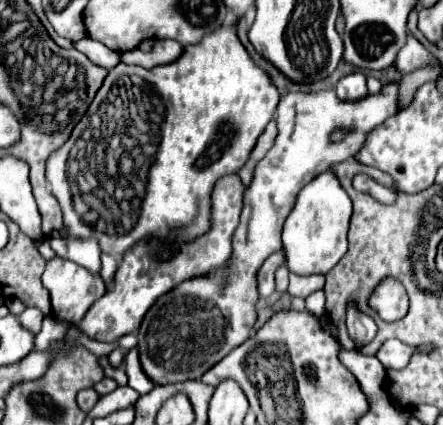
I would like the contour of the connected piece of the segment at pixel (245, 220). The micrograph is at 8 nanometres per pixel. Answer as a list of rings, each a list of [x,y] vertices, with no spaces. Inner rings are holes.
[[[392,81],[384,85],[380,93],[368,93],[368,97],[362,97],[360,101],[340,101],[336,97],[336,91],[332,89],[316,91],[316,93],[292,91],[280,97],[280,103],[276,107],[276,125],[278,125],[276,143],[266,153],[266,157],[258,161],[252,183],[244,193],[244,207],[240,215],[240,225],[236,227],[232,237],[232,257],[228,261],[228,267],[176,285],[170,293],[158,297],[158,301],[152,305],[152,309],[148,309],[148,313],[142,319],[142,325],[138,329],[138,351],[140,351],[142,369],[150,381],[154,381],[156,385],[170,385],[176,381],[202,377],[210,367],[214,367],[220,359],[224,359],[234,347],[238,347],[248,339],[258,317],[256,305],[260,295],[258,295],[256,273],[260,265],[266,261],[266,257],[282,247],[282,225],[294,207],[298,191],[306,183],[310,183],[318,173],[354,157],[356,151],[364,145],[368,131],[372,131],[376,125],[384,123],[388,117],[398,113],[400,109],[398,103],[400,103],[400,81]],[[336,129],[344,131],[344,139],[338,143],[330,139]]]

